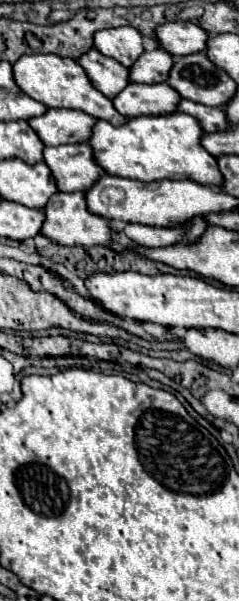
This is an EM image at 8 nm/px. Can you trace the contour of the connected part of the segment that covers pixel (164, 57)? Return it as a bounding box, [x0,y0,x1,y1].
[129,48,173,84]

